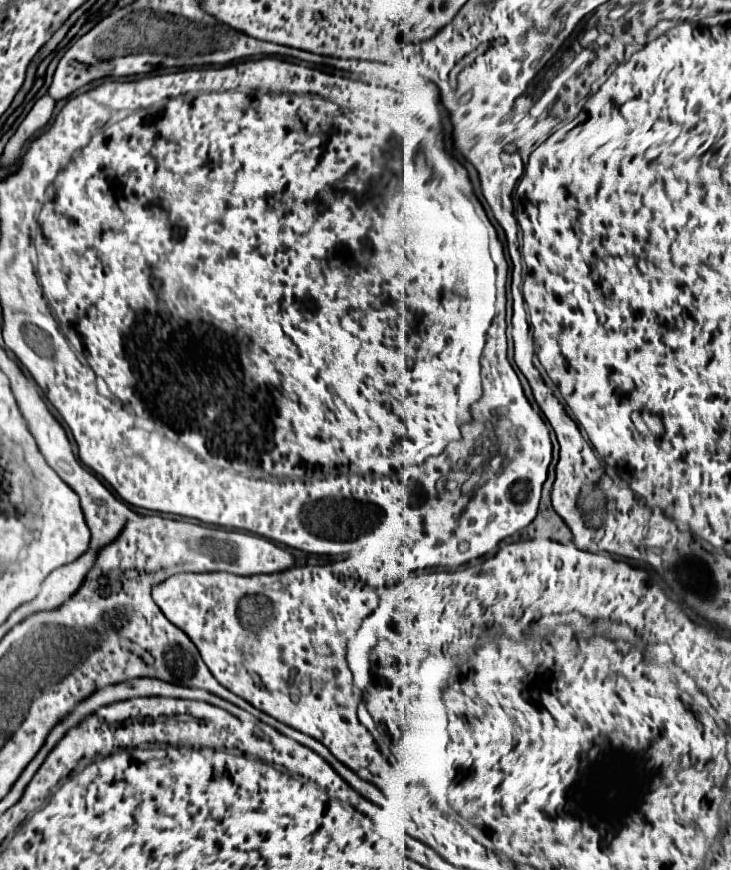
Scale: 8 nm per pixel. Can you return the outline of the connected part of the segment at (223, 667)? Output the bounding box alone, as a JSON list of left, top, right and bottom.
[153,556,379,748]

